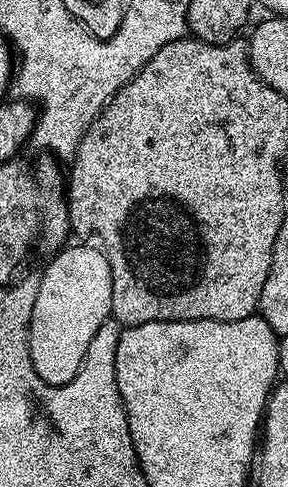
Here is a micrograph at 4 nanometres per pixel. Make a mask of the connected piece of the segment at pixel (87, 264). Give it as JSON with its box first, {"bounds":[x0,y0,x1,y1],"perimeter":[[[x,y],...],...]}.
{"bounds":[29,242,112,386],"perimeter":[[[71,242],[50,257],[43,277],[38,277],[37,298],[33,302],[33,318],[29,322],[29,358],[35,361],[37,378],[52,386],[64,383],[66,374],[74,374],[83,366],[89,350],[89,342],[95,340],[97,330],[112,319],[111,314],[111,271],[109,262],[101,250],[82,242]]]}

